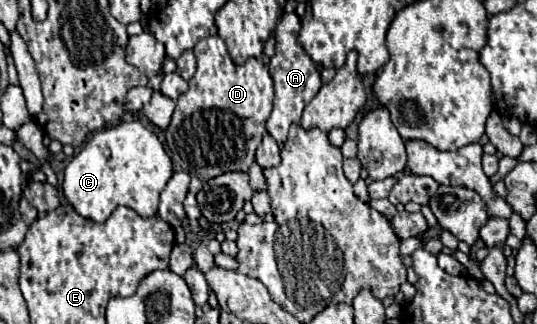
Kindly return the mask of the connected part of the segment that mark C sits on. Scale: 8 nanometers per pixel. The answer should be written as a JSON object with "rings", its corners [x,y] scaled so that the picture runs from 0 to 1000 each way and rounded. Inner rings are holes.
{"rings":[[[257,370],[179,407],[119,525],[115,593],[134,642],[175,685],[194,685],[216,636],[238,636],[276,673],[294,654],[298,593],[320,543],[320,500],[287,407]]]}

